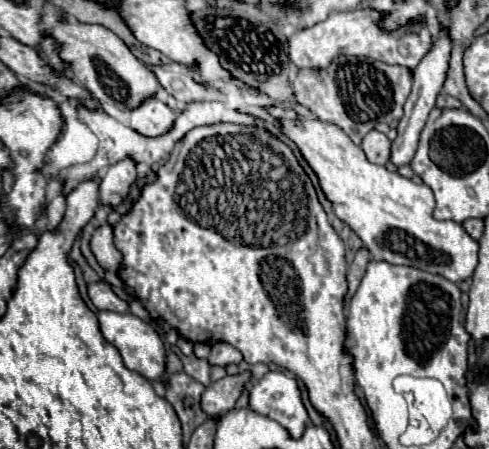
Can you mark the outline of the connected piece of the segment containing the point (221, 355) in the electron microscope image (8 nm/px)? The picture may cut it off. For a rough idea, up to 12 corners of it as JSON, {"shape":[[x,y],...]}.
{"shape":[[214,343],[210,365],[240,363],[242,353],[232,345]]}

